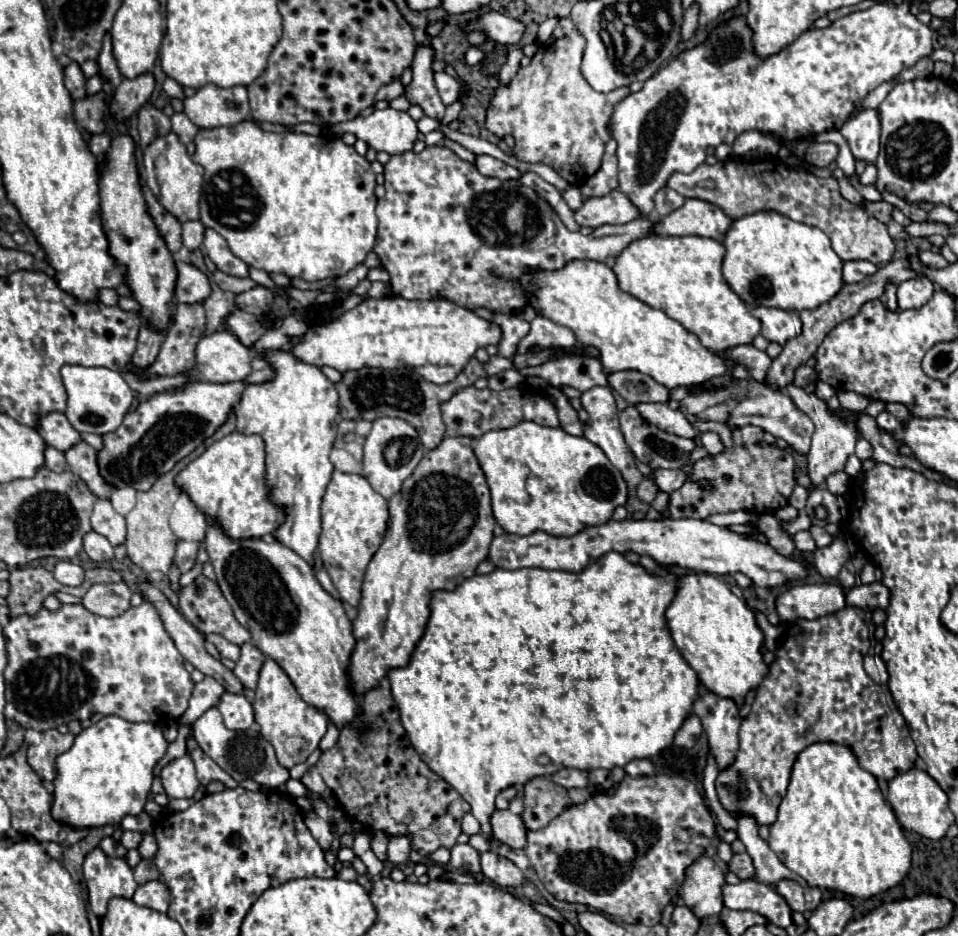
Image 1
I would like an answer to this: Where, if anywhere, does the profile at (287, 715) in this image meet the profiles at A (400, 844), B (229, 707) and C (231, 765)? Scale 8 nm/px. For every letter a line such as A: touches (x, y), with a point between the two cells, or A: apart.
A: apart
B: touches (254, 712)
C: touches (273, 748)

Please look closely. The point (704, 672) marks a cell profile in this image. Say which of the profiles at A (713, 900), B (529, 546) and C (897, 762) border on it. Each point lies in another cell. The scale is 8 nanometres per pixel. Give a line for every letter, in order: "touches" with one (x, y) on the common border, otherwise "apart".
A: apart
B: touches (711, 574)
C: touches (764, 678)

